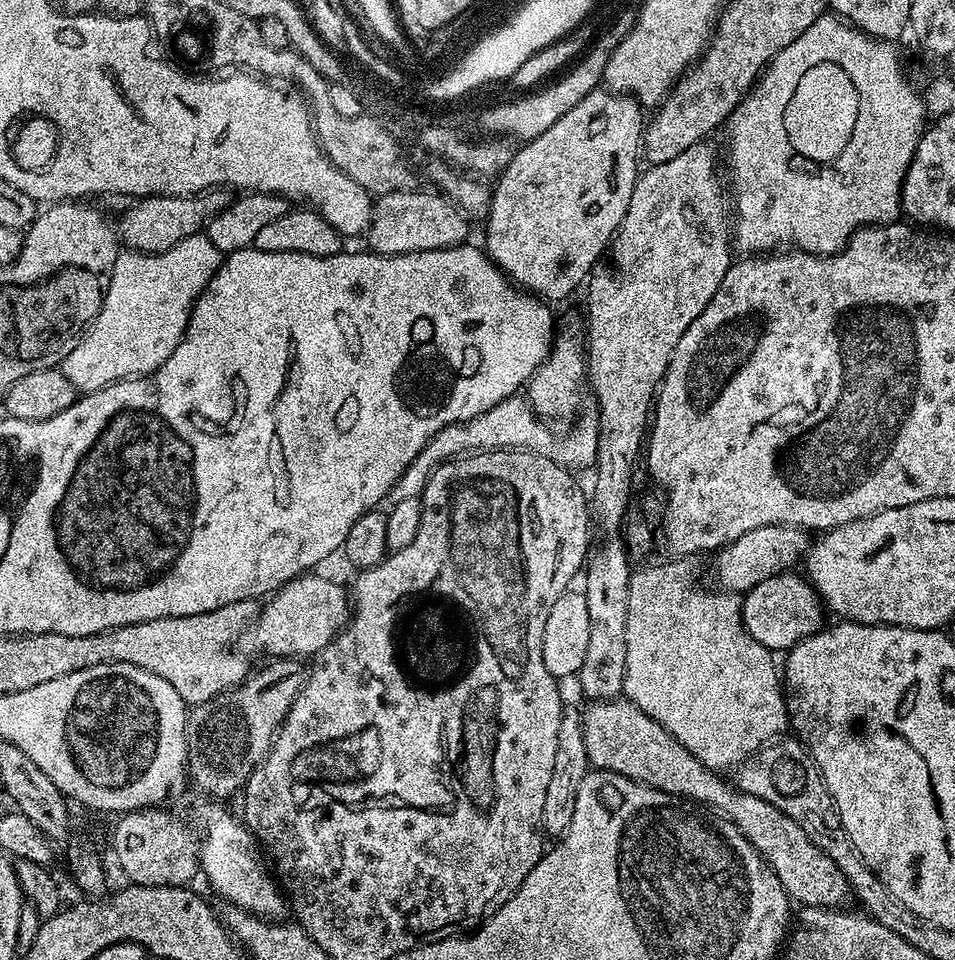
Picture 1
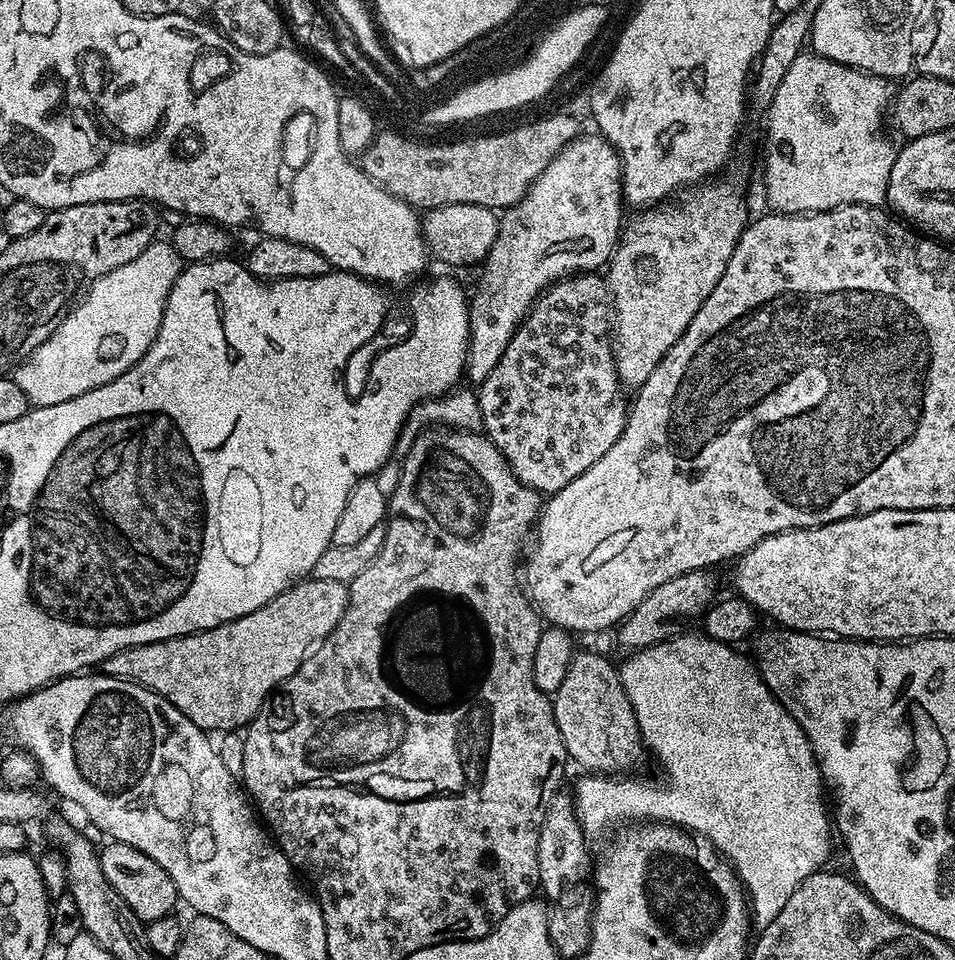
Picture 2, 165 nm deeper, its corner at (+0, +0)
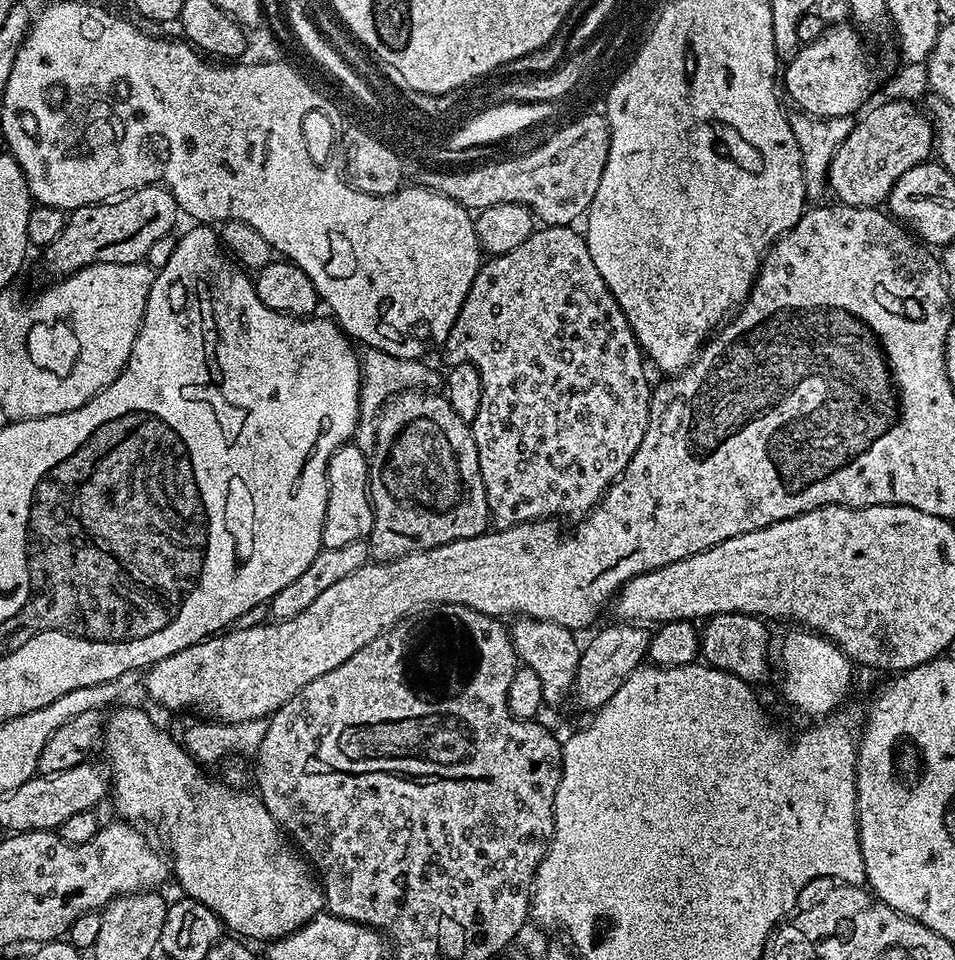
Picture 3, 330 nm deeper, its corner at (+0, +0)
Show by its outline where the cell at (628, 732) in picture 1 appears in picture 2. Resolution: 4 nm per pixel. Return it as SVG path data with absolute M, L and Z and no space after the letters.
M577 651L570 662L570 670L551 697L554 710L554 722L558 722L558 734L562 734L562 742L568 751L568 759L573 765L584 768L588 774L603 774L609 778L617 774L628 774L646 757L644 739L638 726L638 718L634 714L634 706L626 694L620 681L617 665L611 664L600 652Z

